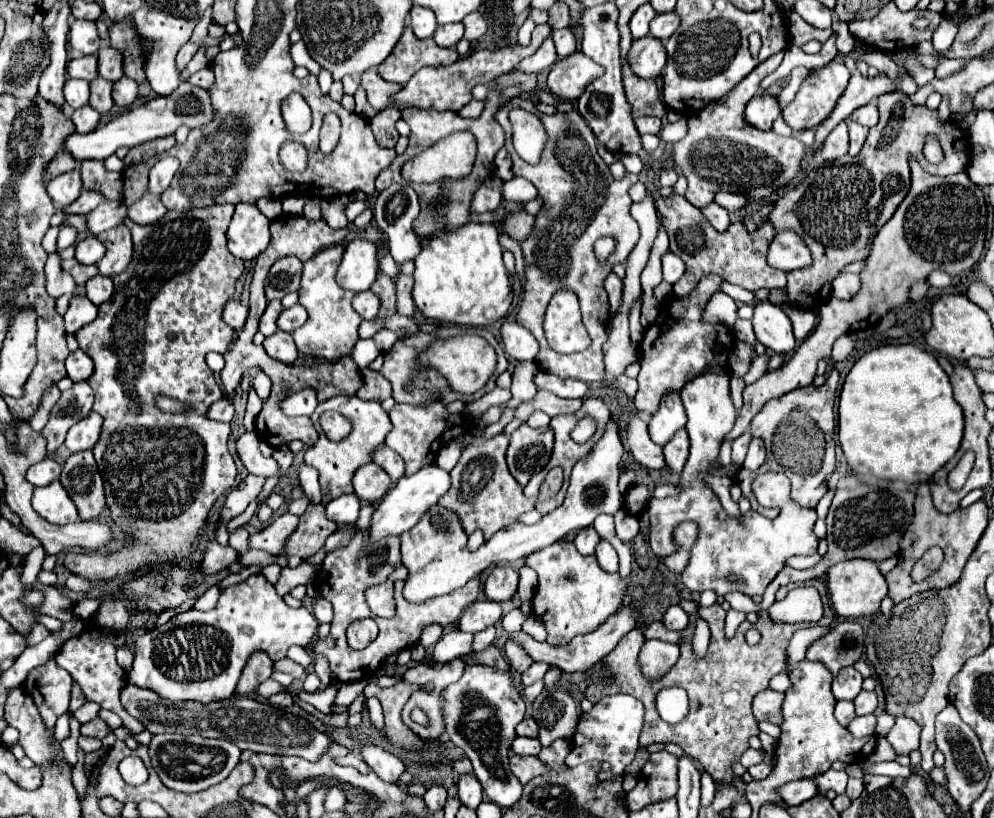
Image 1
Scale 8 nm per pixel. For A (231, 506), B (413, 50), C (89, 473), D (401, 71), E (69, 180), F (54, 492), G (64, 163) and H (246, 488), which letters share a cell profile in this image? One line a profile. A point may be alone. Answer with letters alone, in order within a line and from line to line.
A H
B D
C
E
F
G

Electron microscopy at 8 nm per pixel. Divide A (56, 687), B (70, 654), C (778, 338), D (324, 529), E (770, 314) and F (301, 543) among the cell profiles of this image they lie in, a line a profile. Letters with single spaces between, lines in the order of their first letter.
A
B
C E
D F

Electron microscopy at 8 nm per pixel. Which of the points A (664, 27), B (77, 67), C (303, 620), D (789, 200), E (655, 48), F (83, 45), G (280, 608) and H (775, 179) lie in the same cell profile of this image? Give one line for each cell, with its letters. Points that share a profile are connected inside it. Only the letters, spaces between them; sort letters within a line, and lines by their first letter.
A
B
C G
D
E
F
H

